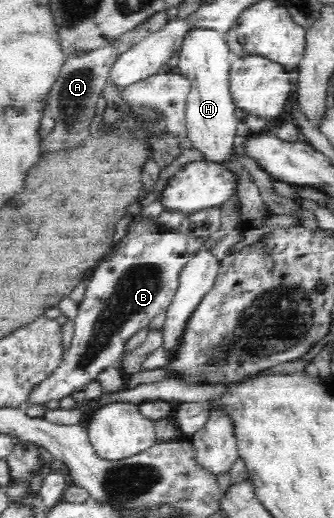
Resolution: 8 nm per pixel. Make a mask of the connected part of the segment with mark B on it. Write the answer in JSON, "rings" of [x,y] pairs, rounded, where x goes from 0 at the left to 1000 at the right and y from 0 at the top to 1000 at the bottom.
{"rings":[[[455,423],[395,429],[383,452],[359,465],[323,502],[299,504],[254,548],[254,569],[240,581],[222,622],[222,645],[213,670],[192,680],[186,701],[171,716],[135,736],[105,743],[54,786],[126,782],[144,774],[174,774],[222,755],[246,755],[263,739],[290,732],[314,708],[353,705],[365,689],[377,654],[410,639],[434,635],[452,616],[491,604],[527,556],[545,514],[566,502],[569,490],[605,473],[605,461],[545,456],[524,448],[473,448]]]}

